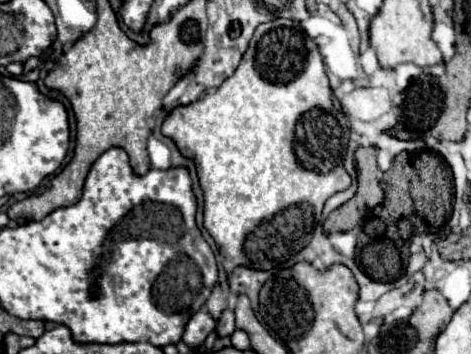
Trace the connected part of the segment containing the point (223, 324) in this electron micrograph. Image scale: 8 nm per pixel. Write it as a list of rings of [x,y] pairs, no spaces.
[[[225,310],[217,322],[217,336],[231,336],[235,332],[235,314],[231,310]]]

